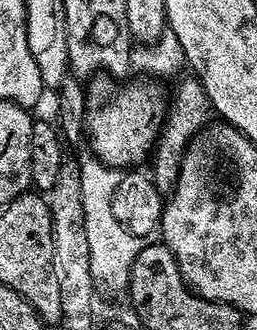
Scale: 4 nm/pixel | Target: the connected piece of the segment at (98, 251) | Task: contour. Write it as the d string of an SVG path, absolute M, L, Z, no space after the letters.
M87 157L87 160L81 161L79 166L92 279L94 284L99 287L102 285L117 285L117 293L126 292L130 269L137 253L143 246L143 241L142 238L133 235L125 226L121 225L113 214L113 195L120 183L122 172L94 157Z

